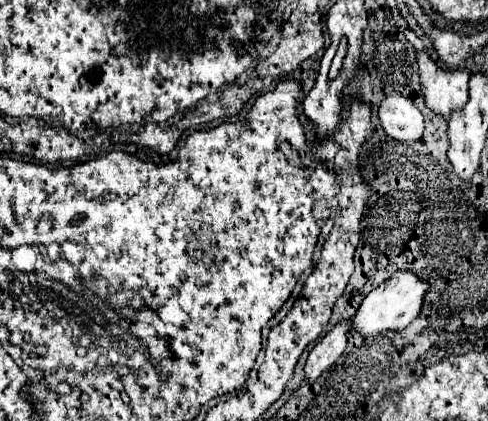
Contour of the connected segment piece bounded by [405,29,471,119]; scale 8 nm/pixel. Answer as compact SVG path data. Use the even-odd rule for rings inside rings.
M405 29L407 39L417 47L417 61L421 69L421 85L423 85L423 97L429 109L449 119L453 109L461 109L461 105L467 103L467 83L471 73L461 69L443 69L439 67L429 55L427 47L423 45L421 37L409 29Z

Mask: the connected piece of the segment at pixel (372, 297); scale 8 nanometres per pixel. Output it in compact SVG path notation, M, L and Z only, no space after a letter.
M397 271L391 279L375 287L361 303L357 315L353 317L353 327L361 335L379 335L389 329L405 329L421 311L423 297L427 293L429 285L425 279L421 279L413 271Z

